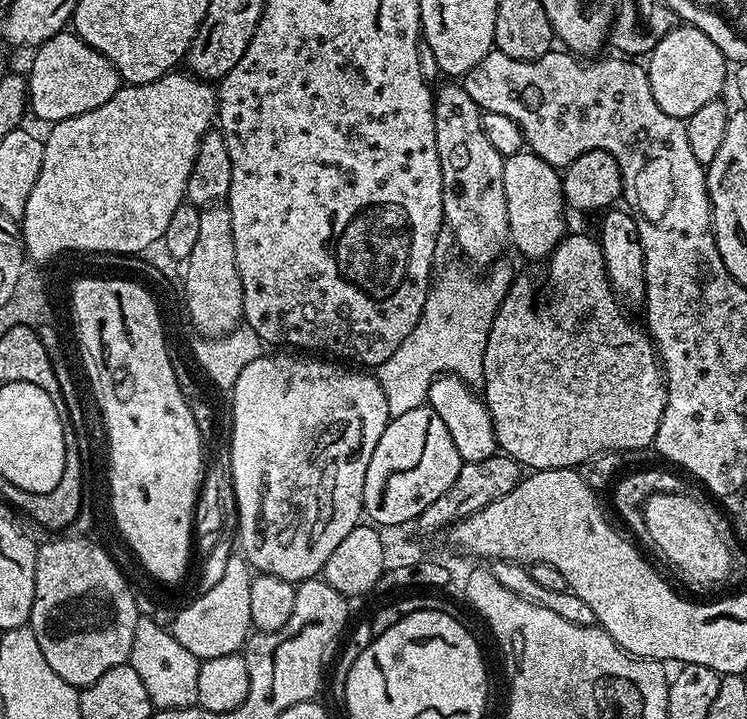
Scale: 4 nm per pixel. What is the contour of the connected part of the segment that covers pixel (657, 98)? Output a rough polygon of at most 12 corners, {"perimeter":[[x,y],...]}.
{"perimeter":[[672,28],[646,67],[654,102],[687,121],[730,64],[702,30]]}

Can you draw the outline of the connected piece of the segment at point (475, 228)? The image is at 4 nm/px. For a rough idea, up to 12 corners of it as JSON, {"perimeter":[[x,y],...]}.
{"perimeter":[[463,83],[435,89],[447,231],[473,265],[510,244],[504,157]]}

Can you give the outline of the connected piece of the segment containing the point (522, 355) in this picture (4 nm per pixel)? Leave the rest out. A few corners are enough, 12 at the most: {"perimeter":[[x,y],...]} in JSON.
{"perimeter":[[599,239],[517,275],[482,399],[499,451],[651,449],[668,386]]}

